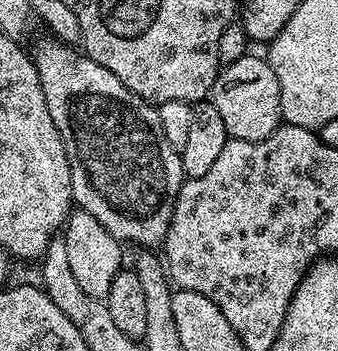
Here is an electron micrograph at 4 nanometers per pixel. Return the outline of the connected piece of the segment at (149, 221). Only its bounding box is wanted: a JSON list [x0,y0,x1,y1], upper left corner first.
[31,38,183,245]

